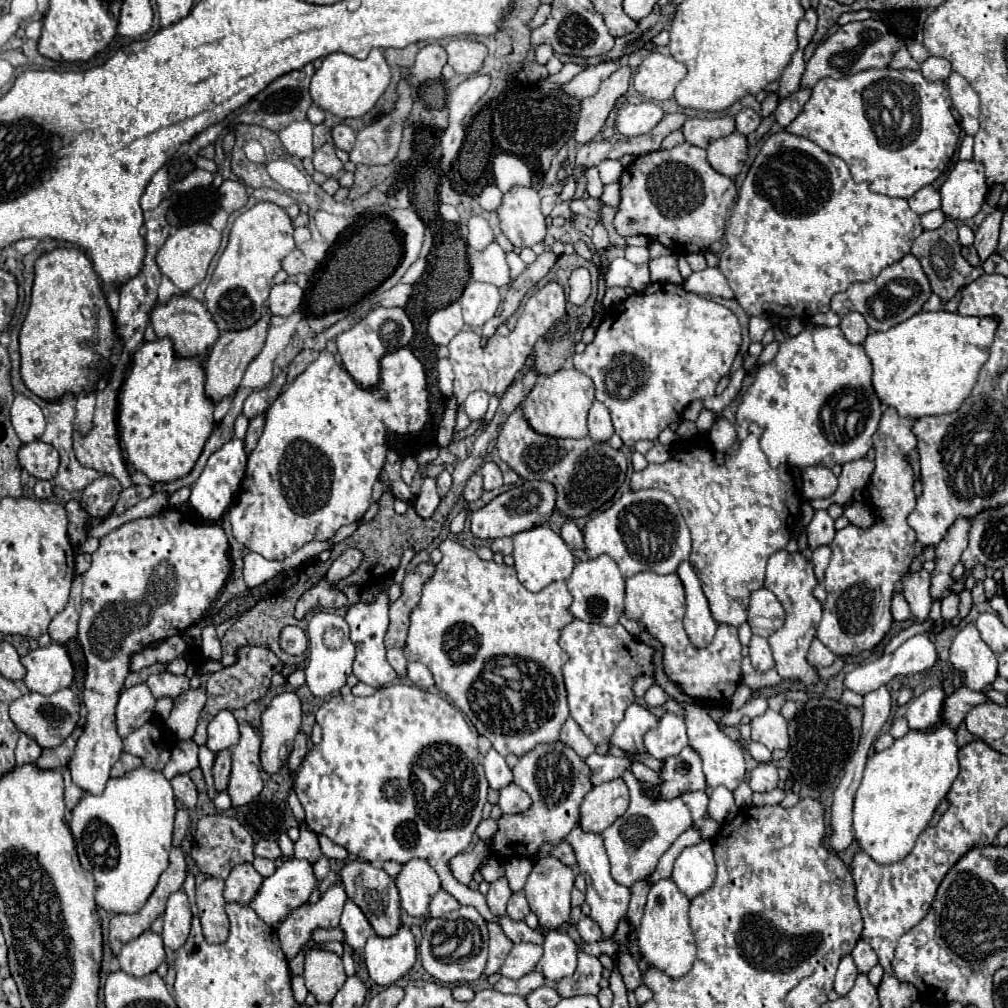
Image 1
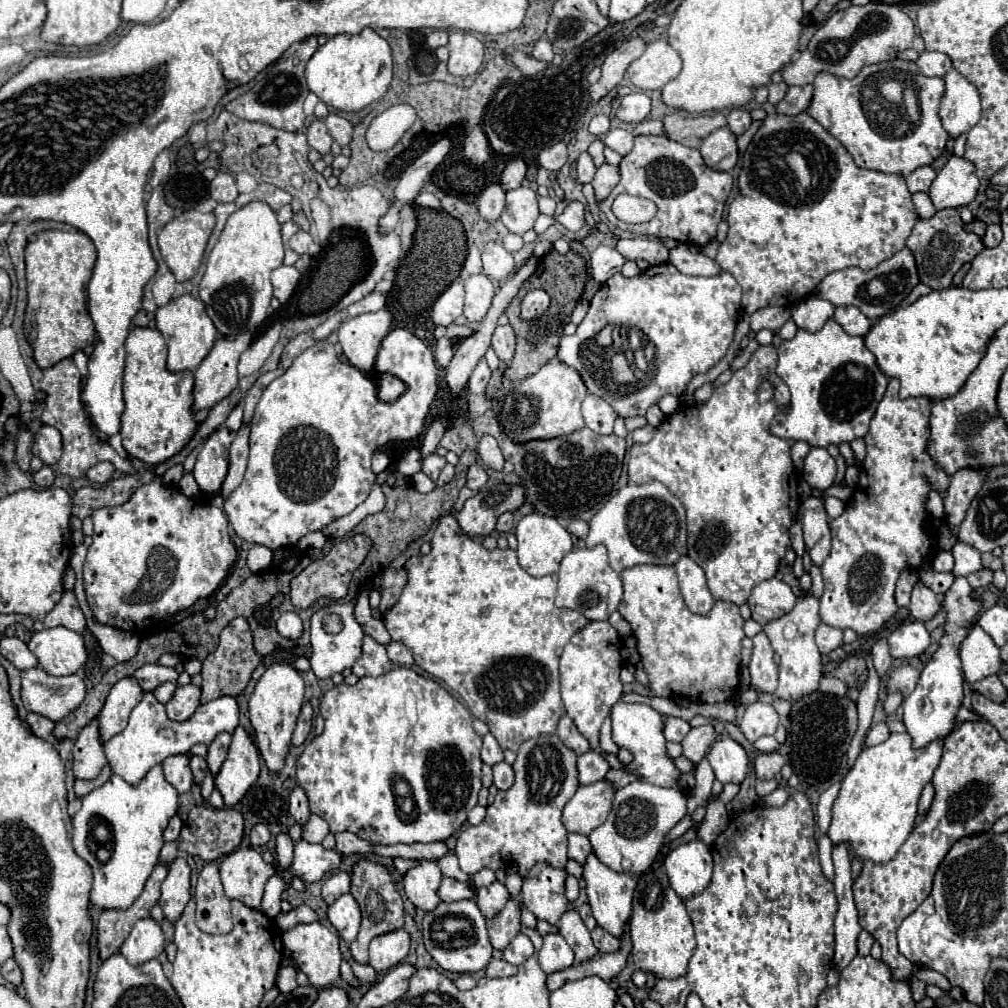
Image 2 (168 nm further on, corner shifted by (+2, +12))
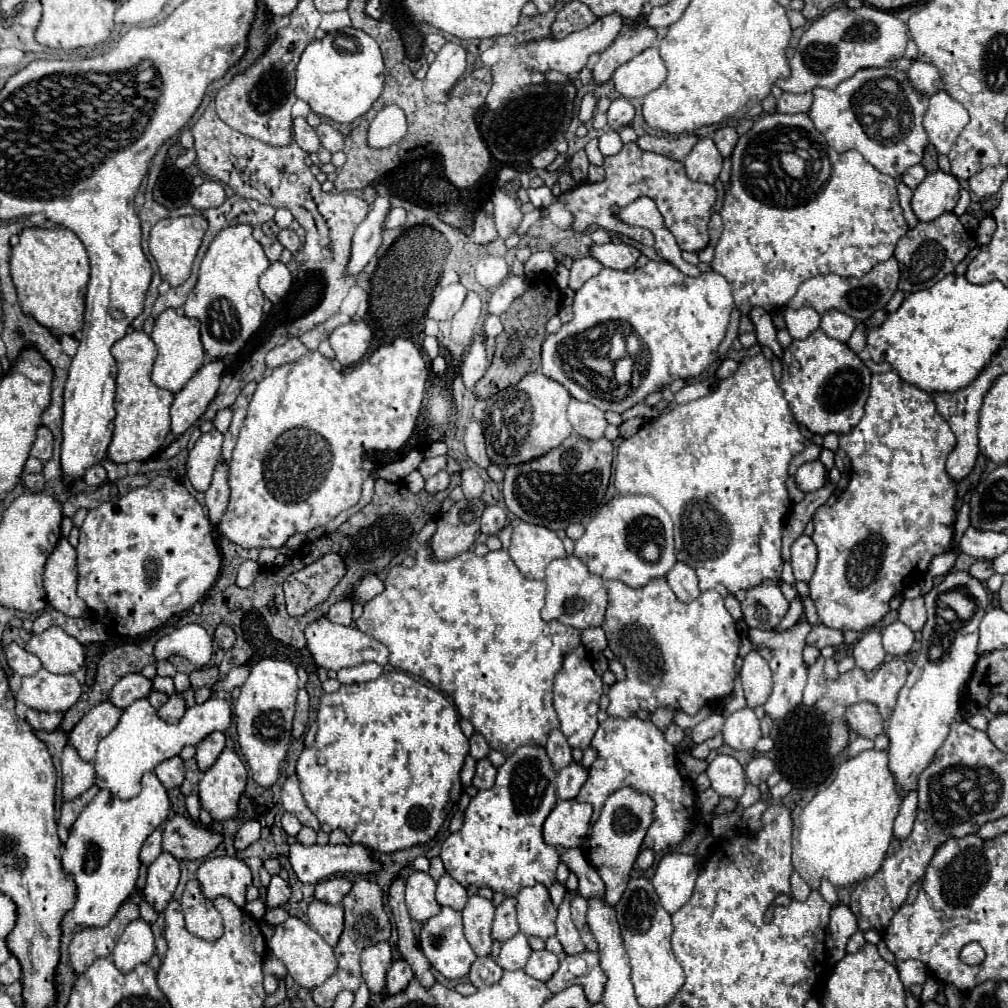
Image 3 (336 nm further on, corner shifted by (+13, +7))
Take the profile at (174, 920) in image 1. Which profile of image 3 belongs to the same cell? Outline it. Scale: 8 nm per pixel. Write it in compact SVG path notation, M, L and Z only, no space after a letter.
M162 853L154 863L150 863L144 895L146 903L152 905L156 913L162 913L166 905L172 901L172 895L178 887L178 879L180 867L170 853Z

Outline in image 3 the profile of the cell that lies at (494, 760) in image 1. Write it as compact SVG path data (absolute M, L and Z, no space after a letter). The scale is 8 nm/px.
M474 733L470 739L470 757L480 761L480 759L486 759L488 753L490 753L490 747L488 747L486 739L480 733Z

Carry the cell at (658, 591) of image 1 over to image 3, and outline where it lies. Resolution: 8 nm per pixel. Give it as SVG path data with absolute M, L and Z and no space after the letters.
M664 577L652 579L644 587L636 589L624 585L622 581L606 581L604 587L608 589L608 609L602 627L608 637L608 647L626 669L626 681L616 681L610 687L608 715L628 719L638 709L652 713L658 707L670 707L688 715L696 715L704 705L724 699L732 693L734 661L738 657L740 637L720 593L704 591L696 601L684 605L676 599Z

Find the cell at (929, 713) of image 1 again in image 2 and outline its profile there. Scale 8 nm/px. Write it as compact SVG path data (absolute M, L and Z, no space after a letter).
M957 578L951 588L945 592L943 610L947 612L947 620L943 624L943 636L939 640L939 648L935 650L933 658L921 670L921 678L917 688L903 700L903 724L913 738L913 748L925 748L933 740L943 740L955 728L955 716L963 702L963 666L959 658L959 648L963 638L969 634L981 608L949 608L949 604L983 604L981 598L973 598L973 588L969 586L967 578Z

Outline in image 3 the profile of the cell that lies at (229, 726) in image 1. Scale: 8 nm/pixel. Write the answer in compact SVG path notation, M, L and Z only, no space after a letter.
M212 697L202 705L188 707L178 723L162 721L146 699L134 701L124 709L120 723L98 743L98 753L94 759L96 785L108 789L114 797L120 799L136 797L140 793L140 779L146 771L154 771L154 767L164 759L180 755L186 745L198 745L206 735L214 731L226 731L230 717L230 703L218 697Z

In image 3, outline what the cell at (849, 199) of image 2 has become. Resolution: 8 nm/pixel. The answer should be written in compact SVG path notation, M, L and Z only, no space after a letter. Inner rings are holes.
M774 113L774 115L762 115L754 121L752 129L742 135L732 151L732 179L730 179L730 191L726 193L724 197L724 205L720 209L720 217L724 221L724 231L720 235L720 241L716 245L716 251L714 251L714 259L710 263L710 267L720 273L722 277L726 277L726 281L732 285L732 293L734 293L734 303L736 303L736 309L742 313L742 315L750 315L750 311L754 307L762 307L766 309L768 313L774 313L774 311L780 311L782 307L786 307L786 303L794 297L798 285L802 285L804 281L816 277L816 275L826 275L826 273L836 273L836 275L842 275L842 277L862 277L866 275L874 265L882 263L882 261L888 261L892 255L894 255L894 247L898 243L898 239L908 231L908 225L902 217L902 209L900 209L900 203L898 203L898 197L896 197L896 187L898 187L898 181L890 175L884 175L880 173L878 169L874 169L858 151L846 151L846 153L836 153L824 139L824 135L820 131L816 131L816 127L812 125L810 117L806 113L796 113L796 115L782 115L782 113ZM786 151L792 151L796 155L800 155L804 161L806 161L806 175L802 179L792 179L788 177L784 171L780 171L780 165L776 161L776 157L780 153L786 153Z

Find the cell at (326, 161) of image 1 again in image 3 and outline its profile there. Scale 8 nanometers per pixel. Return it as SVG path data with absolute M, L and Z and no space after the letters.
M298 117L294 119L294 141L306 151L306 153L316 153L320 147L320 139L316 131L306 123L306 119Z

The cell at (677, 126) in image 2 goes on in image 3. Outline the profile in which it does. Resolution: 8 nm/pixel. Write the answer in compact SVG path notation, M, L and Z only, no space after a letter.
M682 133L682 135L662 135L662 137L642 135L638 139L638 145L644 151L656 151L656 153L662 153L662 155L666 155L670 159L684 161L686 155L692 151L692 147L696 145L698 139L700 139L698 135L690 135L690 133Z

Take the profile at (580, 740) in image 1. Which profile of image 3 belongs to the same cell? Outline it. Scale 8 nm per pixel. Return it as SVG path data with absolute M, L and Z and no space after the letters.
M554 729L548 735L548 743L546 743L546 753L552 759L552 765L556 771L560 771L562 767L572 763L572 749L566 741L566 737L560 733L560 729Z

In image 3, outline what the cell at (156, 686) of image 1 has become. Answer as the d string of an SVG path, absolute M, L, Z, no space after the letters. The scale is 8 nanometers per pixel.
M128 673L128 677L122 677L114 685L114 689L110 691L110 699L116 707L124 709L132 701L140 697L148 697L150 691L152 691L152 681L148 677L144 677L142 673Z

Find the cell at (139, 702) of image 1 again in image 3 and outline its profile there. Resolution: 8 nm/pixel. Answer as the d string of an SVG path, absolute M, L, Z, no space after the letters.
M110 699L98 703L92 707L80 721L78 725L70 731L68 743L78 749L78 755L84 761L94 761L96 757L96 745L102 737L106 737L118 723L122 709L112 705Z

